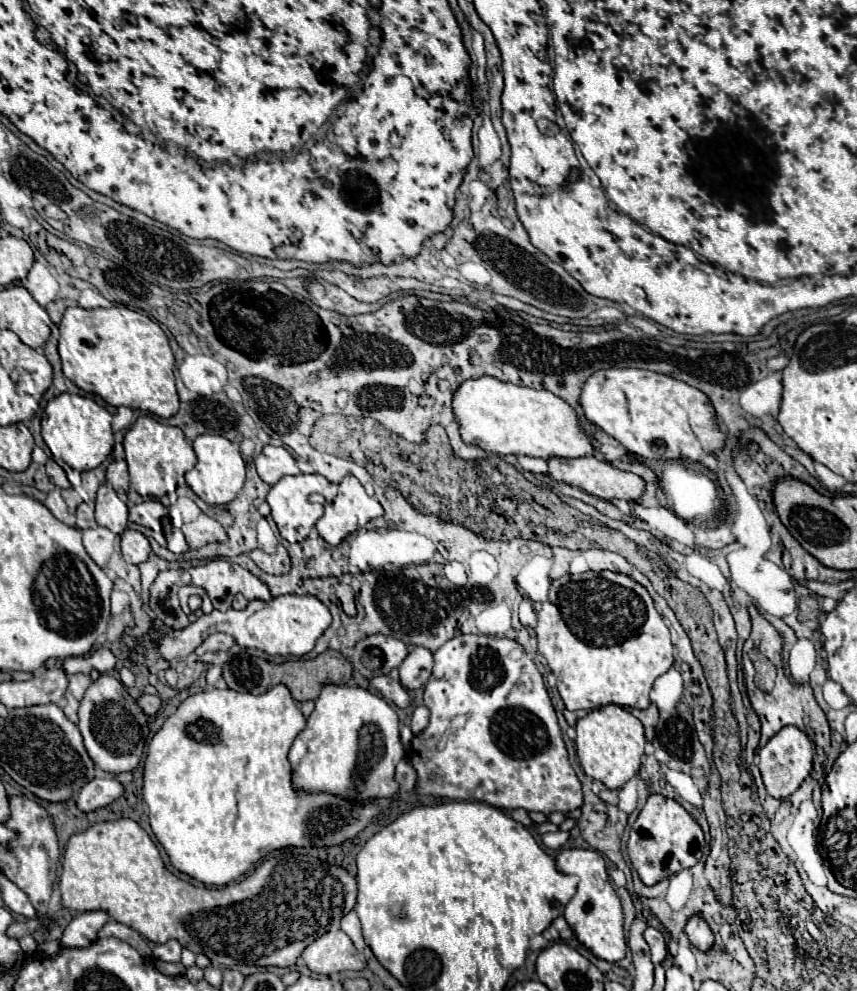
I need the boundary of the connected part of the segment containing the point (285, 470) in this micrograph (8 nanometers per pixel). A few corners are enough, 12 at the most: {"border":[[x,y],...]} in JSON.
{"border":[[263,447],[255,457],[259,477],[275,485],[299,475],[295,457],[285,447]]}

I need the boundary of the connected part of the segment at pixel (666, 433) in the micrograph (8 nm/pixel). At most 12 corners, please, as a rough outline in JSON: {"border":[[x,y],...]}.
{"border":[[595,371],[591,425],[645,459],[715,455],[709,397],[663,373]]}

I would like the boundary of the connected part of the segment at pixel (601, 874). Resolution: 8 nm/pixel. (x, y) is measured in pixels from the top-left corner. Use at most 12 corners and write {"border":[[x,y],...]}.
{"border":[[565,849],[559,873],[577,875],[565,919],[599,959],[627,951],[623,909],[603,857]]}

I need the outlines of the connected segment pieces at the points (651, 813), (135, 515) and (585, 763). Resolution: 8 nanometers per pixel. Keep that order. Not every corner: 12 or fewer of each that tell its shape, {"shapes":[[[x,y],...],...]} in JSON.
{"shapes":[[[651,795],[629,831],[643,885],[693,867],[705,847],[697,821]],[[159,501],[129,509],[129,521],[161,531],[167,509]],[[605,705],[577,721],[583,771],[607,789],[639,773],[637,717]]]}

